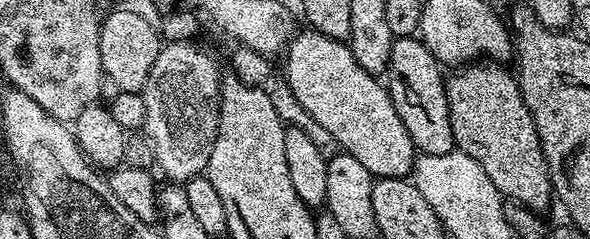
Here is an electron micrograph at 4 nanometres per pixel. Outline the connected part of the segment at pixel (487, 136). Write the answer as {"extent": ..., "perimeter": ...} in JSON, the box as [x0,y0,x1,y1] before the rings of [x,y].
{"extent":[446,63,554,211],"perimeter":[[[469,63],[457,68],[456,73],[446,81],[446,103],[450,107],[450,127],[452,140],[459,152],[470,155],[490,175],[490,183],[498,187],[501,197],[509,202],[525,205],[527,209],[541,211],[554,201],[552,176],[548,174],[548,164],[542,151],[540,136],[532,118],[532,112],[526,107],[520,94],[520,83],[504,70],[500,63]]]}

